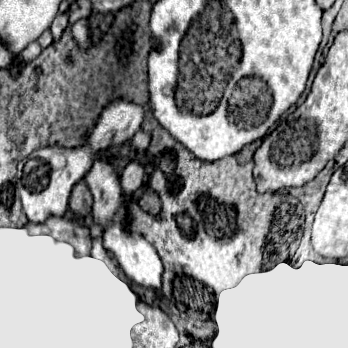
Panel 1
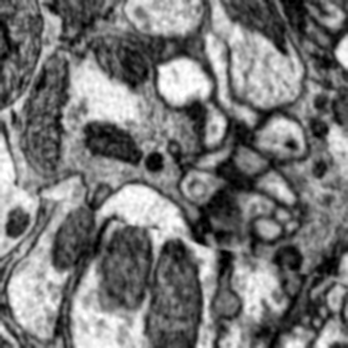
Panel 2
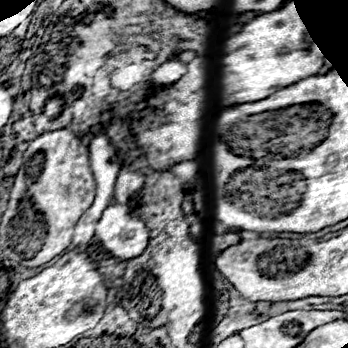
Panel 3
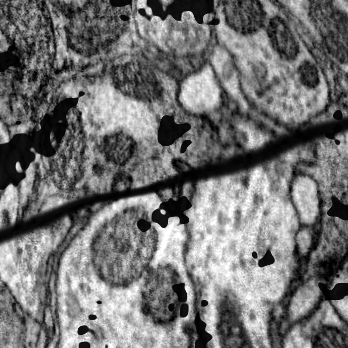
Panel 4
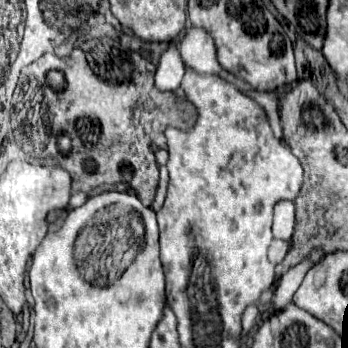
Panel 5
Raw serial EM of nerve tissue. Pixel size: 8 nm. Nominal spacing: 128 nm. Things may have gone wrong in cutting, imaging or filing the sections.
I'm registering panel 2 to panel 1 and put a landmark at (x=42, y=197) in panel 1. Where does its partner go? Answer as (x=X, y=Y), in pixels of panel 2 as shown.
(x=281, y=125)

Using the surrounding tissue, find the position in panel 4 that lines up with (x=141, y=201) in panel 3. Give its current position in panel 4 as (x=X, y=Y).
(x=213, y=136)

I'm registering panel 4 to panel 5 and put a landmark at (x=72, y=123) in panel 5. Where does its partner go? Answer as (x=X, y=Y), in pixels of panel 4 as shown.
(x=104, y=143)

